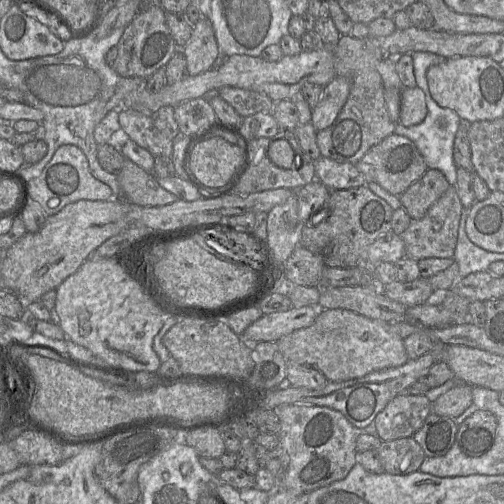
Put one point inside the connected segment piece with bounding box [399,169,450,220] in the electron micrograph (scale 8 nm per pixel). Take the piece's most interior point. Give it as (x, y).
(421, 195)

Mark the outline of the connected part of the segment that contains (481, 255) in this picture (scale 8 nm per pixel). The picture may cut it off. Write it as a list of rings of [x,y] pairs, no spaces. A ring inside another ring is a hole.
[[[463,207],[458,229],[458,240],[454,250],[453,259],[458,265],[459,278],[474,272],[488,271],[489,265],[500,261],[503,253],[489,252],[475,245],[466,234],[466,220],[468,209]]]

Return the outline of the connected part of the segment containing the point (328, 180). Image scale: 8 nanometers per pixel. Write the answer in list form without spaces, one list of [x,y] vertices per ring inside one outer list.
[[[323,156],[314,161],[315,178],[330,190],[345,190],[365,186],[365,176],[355,164],[338,162]]]

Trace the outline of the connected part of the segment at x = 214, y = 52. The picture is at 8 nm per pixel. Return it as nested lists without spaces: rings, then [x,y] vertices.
[[[202,17],[192,28],[190,39],[182,48],[186,59],[186,74],[196,76],[210,70],[219,56],[212,25]]]

